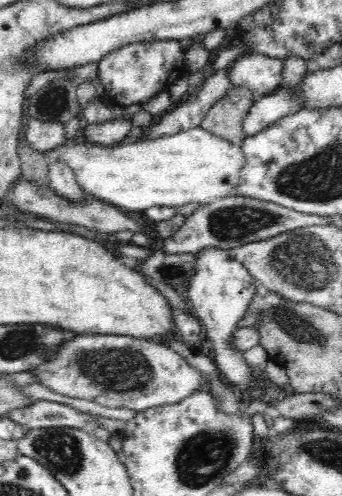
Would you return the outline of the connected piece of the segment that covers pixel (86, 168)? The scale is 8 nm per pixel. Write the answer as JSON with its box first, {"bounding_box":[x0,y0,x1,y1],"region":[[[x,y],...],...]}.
{"bounding_box":[42,127,245,211],"region":[[[202,127],[127,145],[104,146],[88,141],[80,144],[68,141],[42,153],[49,162],[61,162],[69,166],[80,188],[92,198],[134,211],[145,211],[153,206],[181,207],[190,202],[208,204],[212,200],[228,196],[239,185],[240,171],[245,161],[241,143],[224,140]]]}

